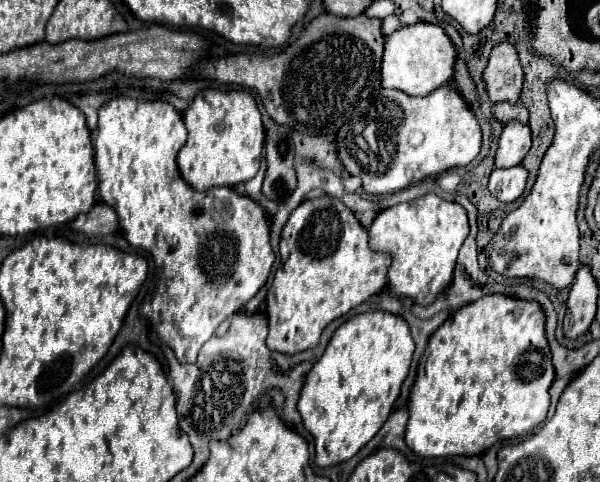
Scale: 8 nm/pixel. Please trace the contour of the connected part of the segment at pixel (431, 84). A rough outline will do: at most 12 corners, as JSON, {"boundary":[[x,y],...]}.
{"boundary":[[441,26],[385,36],[381,86],[425,96],[451,80]]}

